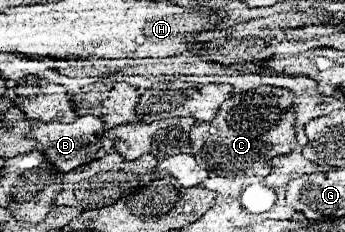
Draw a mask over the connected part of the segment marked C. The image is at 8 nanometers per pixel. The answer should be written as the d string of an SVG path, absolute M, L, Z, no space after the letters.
M260 86L244 94L232 94L214 116L212 124L194 124L190 130L190 154L216 176L262 176L270 174L272 158L296 144L294 136L294 94L284 88Z

